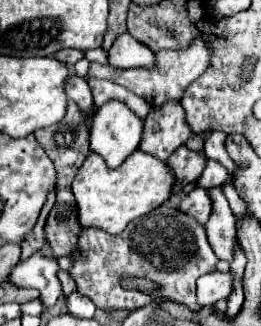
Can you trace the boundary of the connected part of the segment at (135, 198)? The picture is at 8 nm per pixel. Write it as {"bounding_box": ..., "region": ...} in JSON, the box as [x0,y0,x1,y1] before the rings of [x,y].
{"bounding_box":[72,150,174,234],"region":[[[140,150],[130,154],[122,166],[114,170],[104,166],[104,160],[98,154],[90,154],[72,182],[80,228],[98,228],[108,234],[120,234],[128,222],[164,204],[170,198],[172,186],[174,182],[172,174],[168,174],[168,166]]]}

